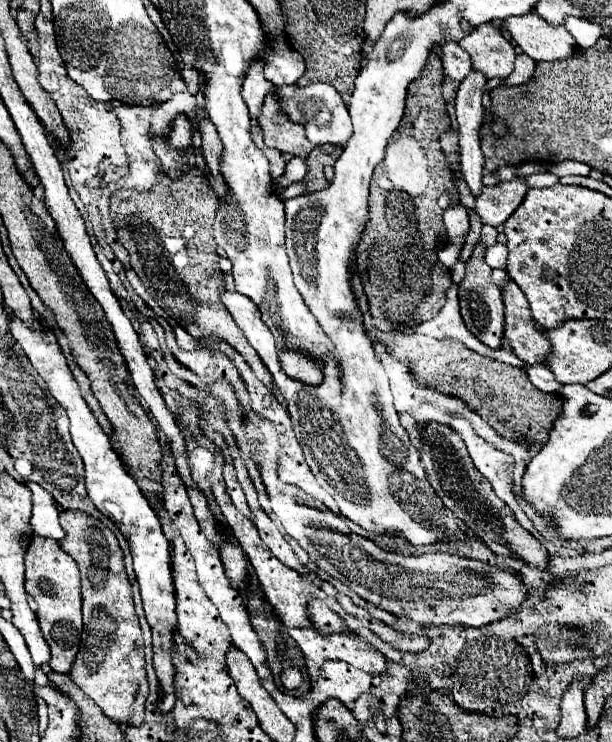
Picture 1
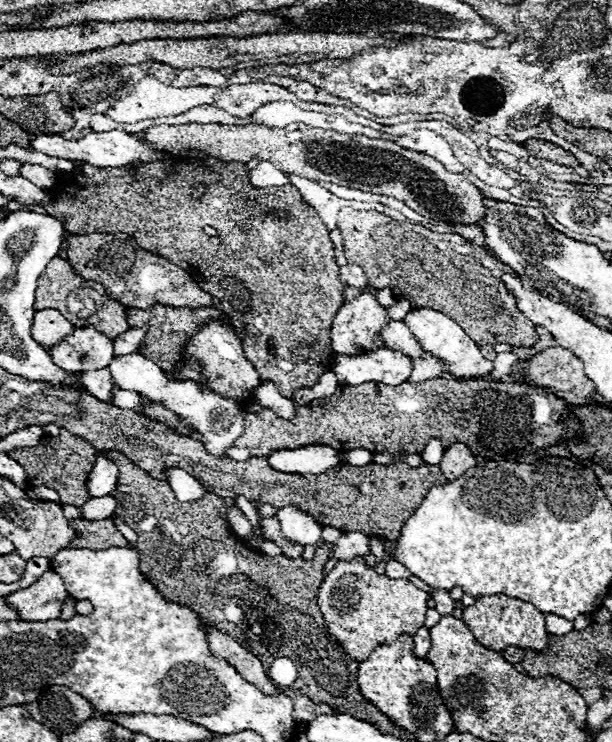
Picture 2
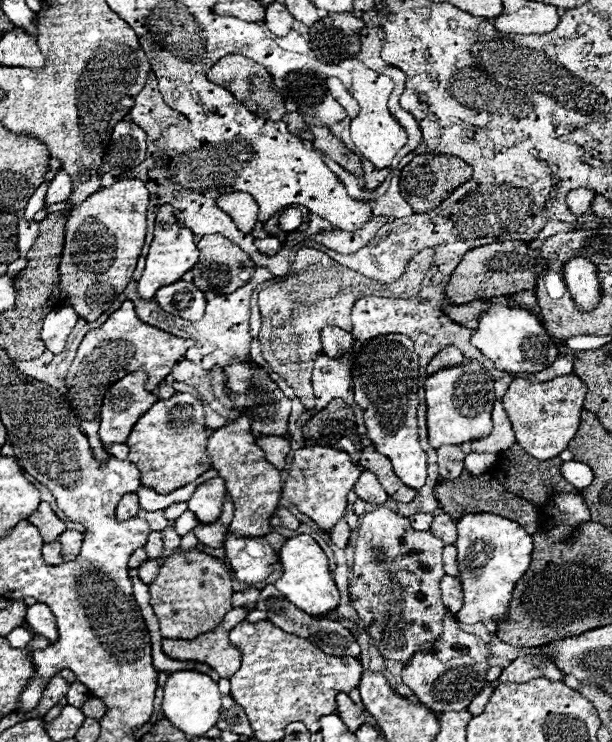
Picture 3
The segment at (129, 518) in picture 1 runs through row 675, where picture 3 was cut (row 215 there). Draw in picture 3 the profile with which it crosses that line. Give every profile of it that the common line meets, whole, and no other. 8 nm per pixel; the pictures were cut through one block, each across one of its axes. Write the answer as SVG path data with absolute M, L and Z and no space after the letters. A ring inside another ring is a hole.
M162 204L158 214L156 214L156 226L154 226L154 240L150 244L150 252L146 256L146 268L142 272L142 278L138 280L138 292L144 300L152 300L156 290L168 284L174 284L176 280L180 280L188 270L194 268L198 260L198 248L194 244L194 234L180 226L178 220L174 218L172 206L170 204Z

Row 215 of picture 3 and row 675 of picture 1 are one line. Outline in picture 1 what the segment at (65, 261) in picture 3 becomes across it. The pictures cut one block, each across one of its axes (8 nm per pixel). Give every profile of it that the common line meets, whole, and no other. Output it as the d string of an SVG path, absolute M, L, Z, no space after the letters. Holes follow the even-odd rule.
M62 510L58 520L66 532L64 540L60 540L60 548L76 560L82 574L84 634L70 678L114 722L138 726L144 720L148 682L144 668L144 638L134 612L132 584L124 570L122 550L114 532L82 510Z

